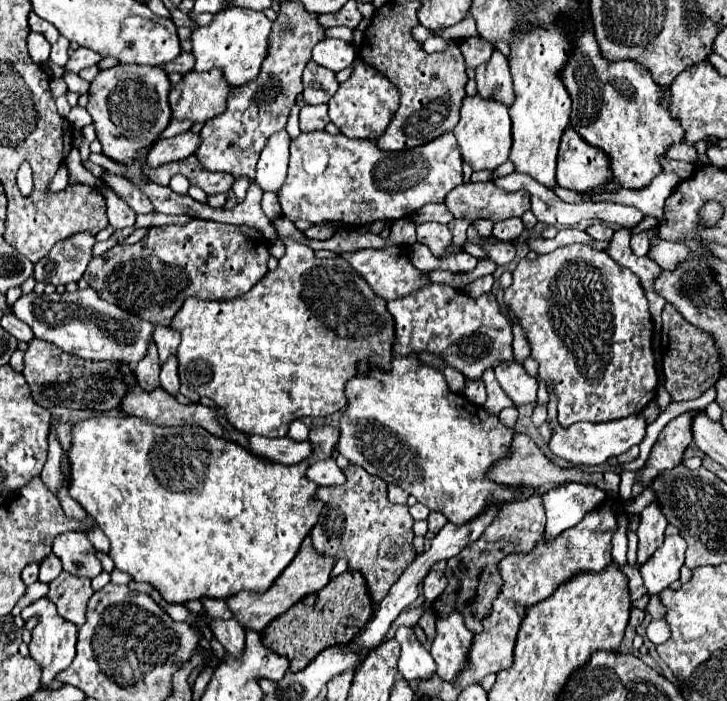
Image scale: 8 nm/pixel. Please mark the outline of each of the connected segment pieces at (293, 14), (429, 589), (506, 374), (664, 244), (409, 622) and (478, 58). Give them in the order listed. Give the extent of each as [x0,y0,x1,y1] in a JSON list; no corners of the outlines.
[[196,1,324,179],[424,571,446,601],[496,363,538,407],[646,227,692,271],[384,602,434,642],[460,37,494,69]]

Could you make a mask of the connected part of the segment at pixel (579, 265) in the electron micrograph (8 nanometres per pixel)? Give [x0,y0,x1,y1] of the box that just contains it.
[504,243,658,427]

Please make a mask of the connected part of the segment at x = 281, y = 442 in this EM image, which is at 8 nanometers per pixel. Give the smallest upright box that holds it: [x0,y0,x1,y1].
[248,437,312,465]

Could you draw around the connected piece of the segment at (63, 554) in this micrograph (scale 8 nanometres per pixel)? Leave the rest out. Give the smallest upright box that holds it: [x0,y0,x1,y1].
[52,533,102,579]

